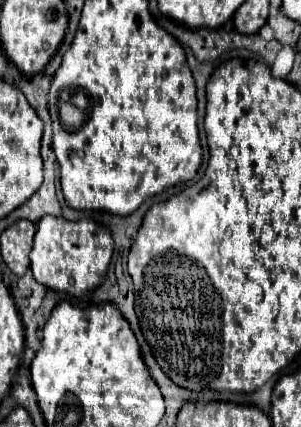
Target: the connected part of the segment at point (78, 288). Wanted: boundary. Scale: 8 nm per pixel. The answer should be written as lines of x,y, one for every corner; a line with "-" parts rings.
44,217
36,223
38,231
34,235
34,247
30,251
30,269
36,283
52,291
70,293
76,299
82,299
88,291
96,289
106,273
112,259
114,241
106,227
94,221
66,221
64,217

